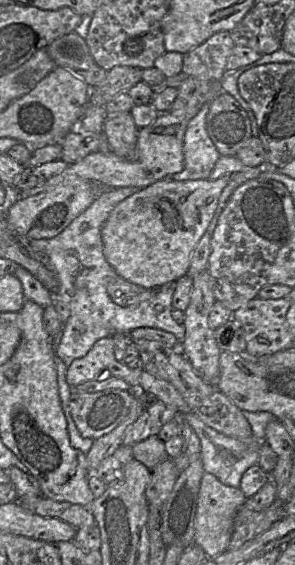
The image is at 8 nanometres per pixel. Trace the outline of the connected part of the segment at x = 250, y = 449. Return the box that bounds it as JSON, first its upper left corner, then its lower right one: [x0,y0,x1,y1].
[180,411,262,488]

